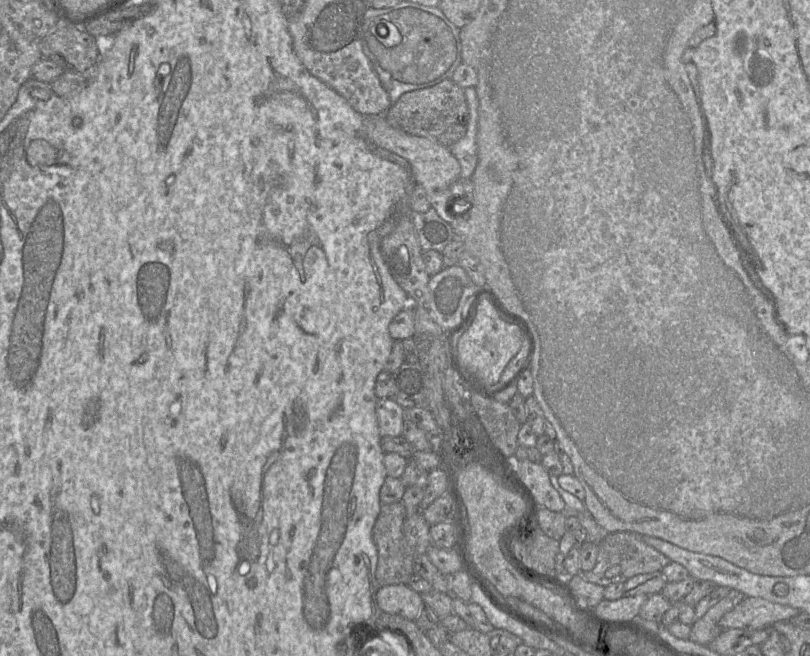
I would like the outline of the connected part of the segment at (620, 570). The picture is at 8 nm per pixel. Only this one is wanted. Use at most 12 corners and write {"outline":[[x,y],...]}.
{"outline":[[635,532],[608,533],[595,567],[580,572],[606,587],[671,563]]}

